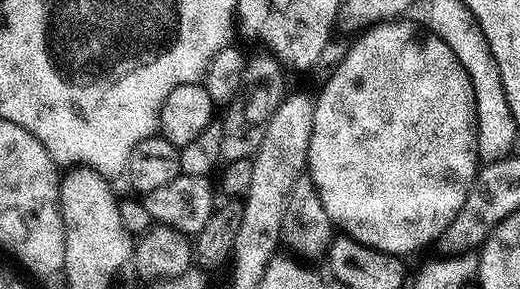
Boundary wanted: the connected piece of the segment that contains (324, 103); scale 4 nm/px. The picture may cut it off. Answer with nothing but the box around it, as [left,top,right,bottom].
[306,20,478,256]

